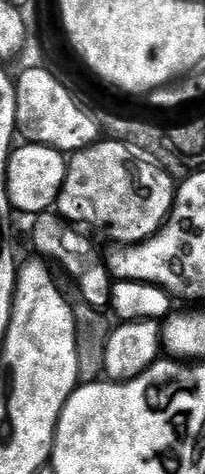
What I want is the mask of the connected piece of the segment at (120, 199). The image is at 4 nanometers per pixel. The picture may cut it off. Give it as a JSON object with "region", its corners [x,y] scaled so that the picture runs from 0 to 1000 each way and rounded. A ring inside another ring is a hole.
{"region":[[[493,293],[332,331],[332,367],[273,422],[268,447],[337,470],[434,475],[512,492],[585,521],[722,508],[800,477],[859,428],[863,376],[839,376],[780,348],[795,346],[610,297]]]}

